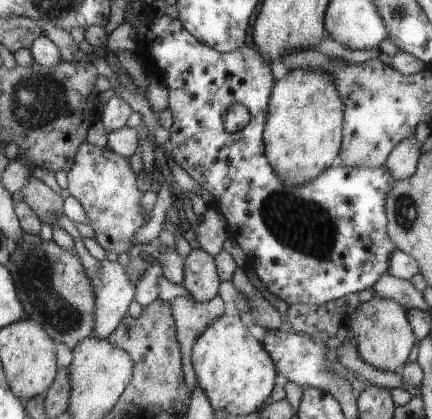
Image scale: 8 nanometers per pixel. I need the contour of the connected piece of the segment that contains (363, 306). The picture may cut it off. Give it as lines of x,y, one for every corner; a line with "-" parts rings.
370,298
360,303
350,321
350,331
354,335
354,343
358,355
366,365
386,373
398,373
408,363
412,347
416,345
414,331
410,327
407,309
390,299

